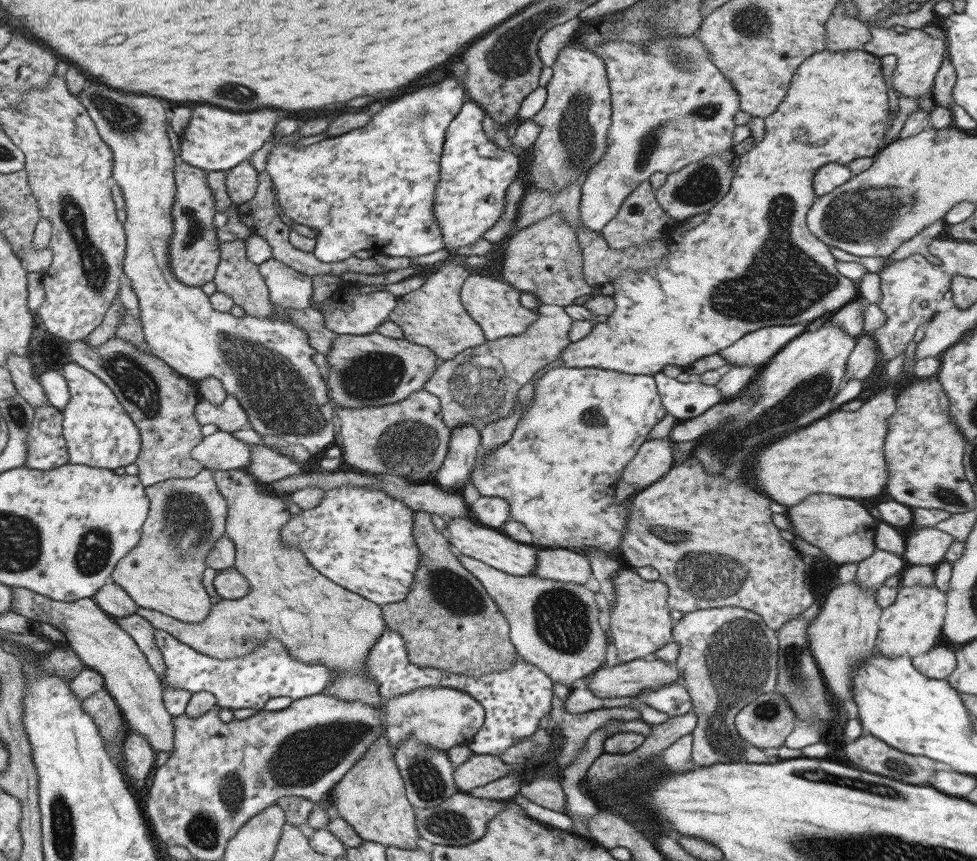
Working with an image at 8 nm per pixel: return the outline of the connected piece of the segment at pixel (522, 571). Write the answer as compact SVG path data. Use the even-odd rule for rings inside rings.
M445 517L444 529L449 534L447 541L449 541L453 551L479 560L491 568L505 572L505 574L513 576L533 575L532 570L536 565L538 547L517 543L497 529L487 528L465 517Z

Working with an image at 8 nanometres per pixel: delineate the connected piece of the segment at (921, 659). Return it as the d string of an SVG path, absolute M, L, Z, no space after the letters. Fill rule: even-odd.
M935 646L931 650L910 658L913 668L933 680L946 679L955 668L954 651L950 647Z

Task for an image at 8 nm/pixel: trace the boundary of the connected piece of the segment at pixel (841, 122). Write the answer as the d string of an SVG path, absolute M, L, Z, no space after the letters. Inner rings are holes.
M825 48L803 61L794 70L784 99L769 116L764 118L765 134L763 139L758 143L753 141L749 151L739 157L739 164L736 166L727 194L707 210L706 219L695 228L678 232L675 223L673 227L667 230L665 239L668 250L659 265L651 266L651 269L645 269L641 272L631 271L631 269L621 271L619 277L610 282L613 286L613 293L610 297L613 304L615 304L615 309L609 314L606 322L596 323L591 327L591 331L587 336L579 341L570 342L563 348L560 355L557 356L561 366L567 368L604 368L634 375L640 375L641 373L654 375L656 372L661 371L666 364L686 367L702 356L709 356L709 354L715 354L718 350L727 348L727 346L739 340L741 336L754 332L759 328L791 326L798 323L809 324L815 321L816 318L823 317L828 313L834 314L837 309L844 307L858 297L856 283L836 272L836 261L831 256L828 246L823 244L816 236L813 236L812 232L809 232L805 221L806 212L816 197L811 188L812 176L820 166L827 163L845 165L856 158L873 157L881 150L881 144L885 144L885 141L881 140L883 140L885 131L896 115L891 118L890 122L888 121L887 89L879 62L879 57L863 49L833 52Z

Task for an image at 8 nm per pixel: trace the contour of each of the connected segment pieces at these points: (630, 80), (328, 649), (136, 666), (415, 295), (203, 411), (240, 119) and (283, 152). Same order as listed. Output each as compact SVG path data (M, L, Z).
M615 11L587 22L580 21L576 37L571 40L601 59L610 90L611 118L606 151L588 170L580 186L579 218L581 224L593 232L600 232L616 215L625 197L652 174L662 172L668 175L691 162L731 150L732 132L736 126L733 116L740 110L737 91L709 60L697 32L686 37L663 35L651 39L646 45L636 45L614 37L614 30L622 24L620 13Z
M243 469L213 470L213 478L221 496L226 500L224 534L229 537L235 549L233 567L245 577L250 588L249 592L241 599L217 600L201 622L179 622L149 609L137 608L136 613L153 628L176 637L179 642L189 645L205 656L219 660L245 656L266 638L274 638L295 660L305 664L318 662L336 672L336 679L322 690L323 694L334 696L339 700L356 700L367 706L382 706L384 700L378 693L378 684L366 673L368 652L386 628L382 608L321 576L298 549L281 543L280 528L284 527L285 521L291 516L285 507L285 504L289 503L286 496L262 492L257 482Z
M12 587L11 611L61 631L67 640L66 647L78 656L85 668L102 676L104 689L118 706L127 729L142 734L155 753L165 752L171 756L172 716L164 707L160 680L136 642L94 603L92 597L61 602L26 588Z
M449 255L433 274L425 278L417 290L396 298L396 306L387 320L399 326L405 341L427 347L442 362L451 360L464 348L483 344L483 332L459 302L460 289L472 269L465 265L464 256Z
M229 395L219 406L211 405L207 400L199 398L194 417L200 425L215 424L219 430L228 433L249 427L247 415L239 406L239 402Z
M195 106L191 110L191 120L187 128L179 135L180 159L203 171L228 171L261 148L271 137L277 120L281 120L277 110L257 110L241 114L211 106Z
M462 69L455 74L455 76L447 76L431 86L423 86L411 94L405 94L389 104L385 104L377 114L371 116L371 120L361 126L355 128L351 132L344 132L335 138L327 137L326 139L314 142L305 146L296 146L294 143L287 143L279 146L279 143L272 148L266 160L265 174L269 175L270 181L273 182L275 194L277 195L277 206L281 212L289 220L294 223L308 226L316 232L314 238L314 249L311 251L316 260L325 263L336 261L343 261L349 259L354 252L358 250L370 250L375 255L383 255L387 257L407 257L423 256L423 254L431 254L444 248L444 240L442 239L442 232L434 215L434 192L436 191L436 184L439 178L439 161L442 153L442 146L444 141L444 130L449 126L451 119L459 112L461 105L467 100L467 94L464 92L462 83Z

